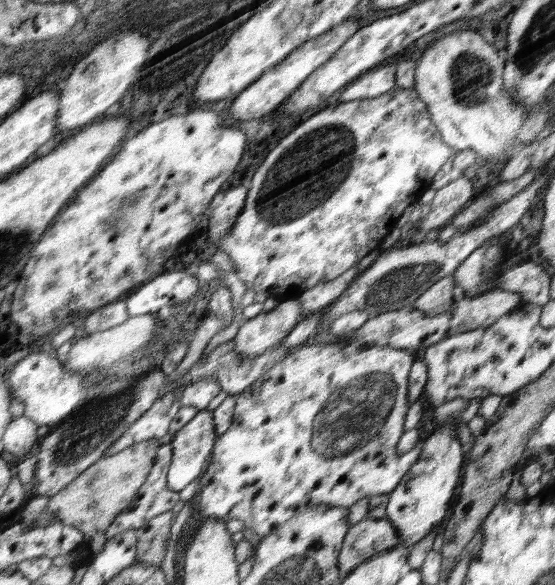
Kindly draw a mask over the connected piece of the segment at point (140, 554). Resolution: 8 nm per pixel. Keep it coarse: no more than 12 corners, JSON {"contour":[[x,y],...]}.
{"contour":[[172,511],[137,530],[136,560],[161,566]]}

